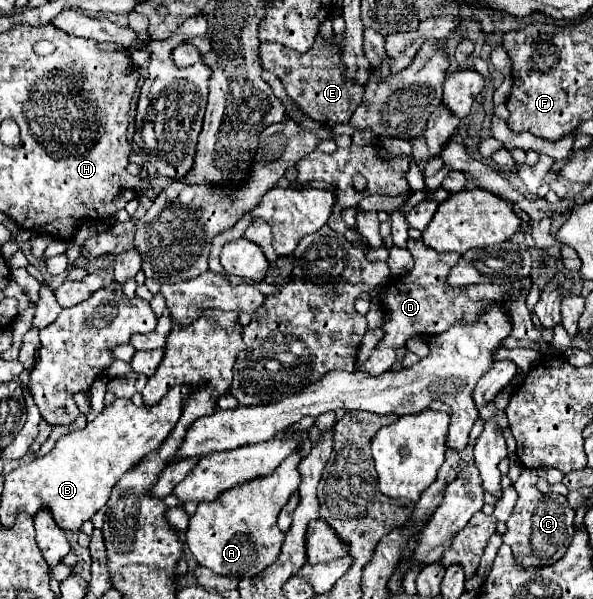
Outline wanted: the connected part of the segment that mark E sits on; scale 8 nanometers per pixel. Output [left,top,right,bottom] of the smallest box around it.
[260,34,364,126]

